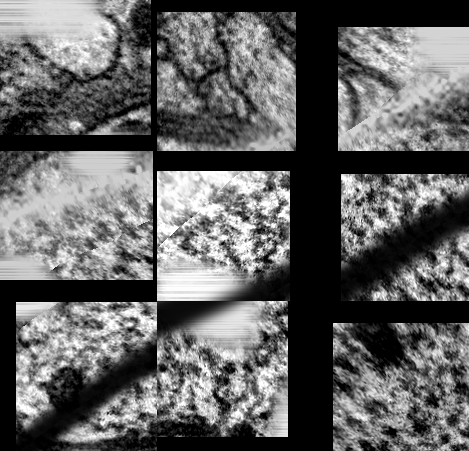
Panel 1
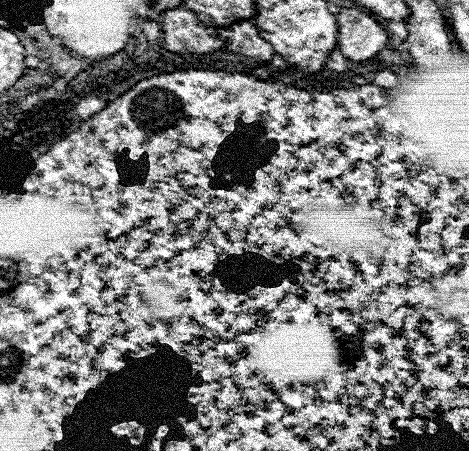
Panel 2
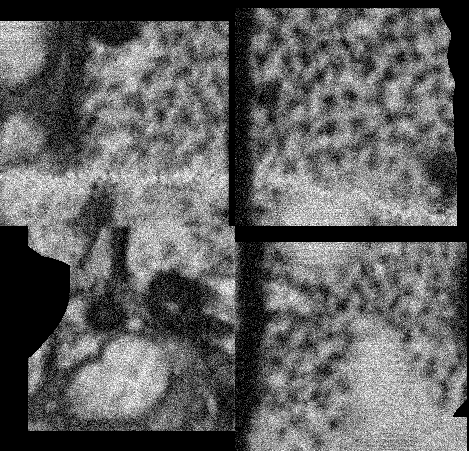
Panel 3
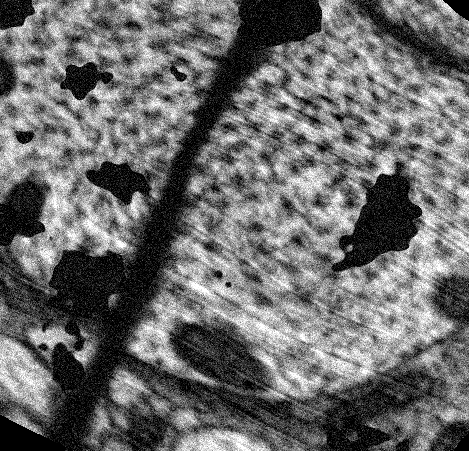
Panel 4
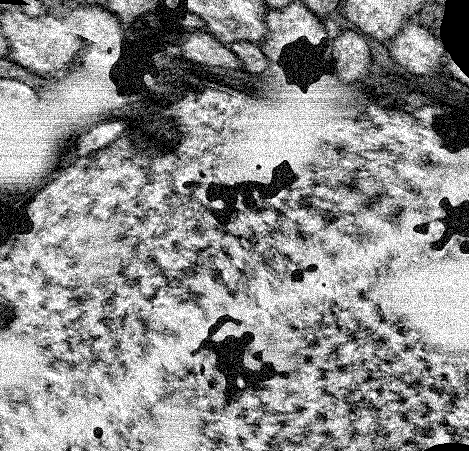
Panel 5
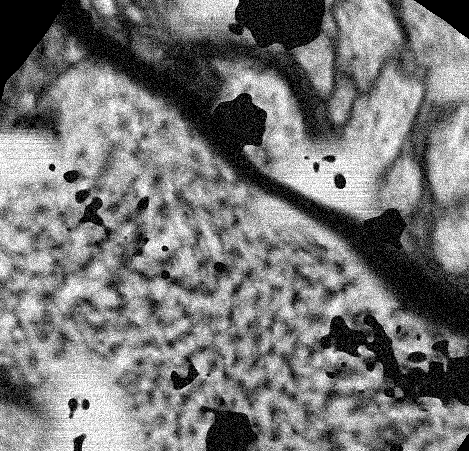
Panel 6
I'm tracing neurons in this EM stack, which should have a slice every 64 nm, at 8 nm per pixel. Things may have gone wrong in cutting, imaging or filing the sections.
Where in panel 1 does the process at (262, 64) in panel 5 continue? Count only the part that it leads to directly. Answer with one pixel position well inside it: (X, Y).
(220, 92)

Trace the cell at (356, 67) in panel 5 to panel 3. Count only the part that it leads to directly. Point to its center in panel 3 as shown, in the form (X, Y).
(20, 135)

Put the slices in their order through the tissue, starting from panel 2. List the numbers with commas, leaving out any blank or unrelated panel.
2, 1, 4, 3, 6, 5

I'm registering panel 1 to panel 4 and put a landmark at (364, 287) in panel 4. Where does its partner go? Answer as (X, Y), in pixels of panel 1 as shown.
(123, 244)

